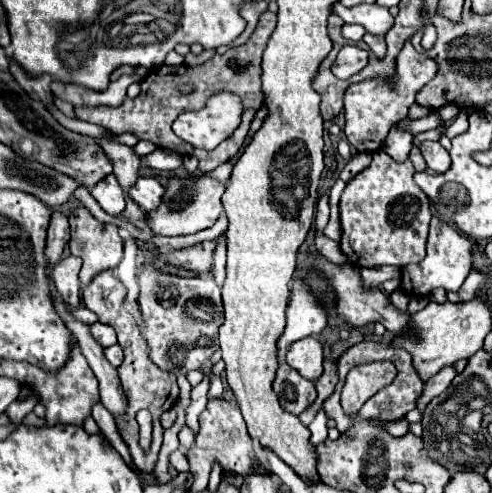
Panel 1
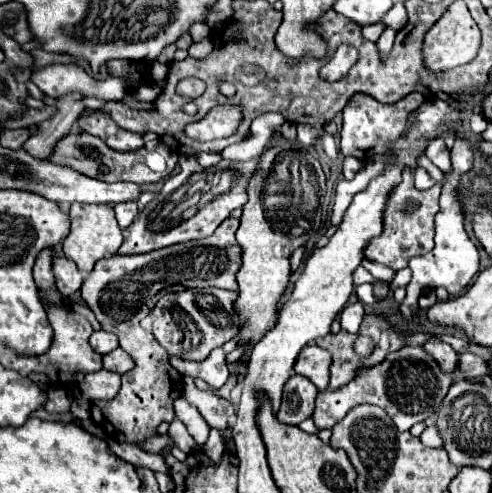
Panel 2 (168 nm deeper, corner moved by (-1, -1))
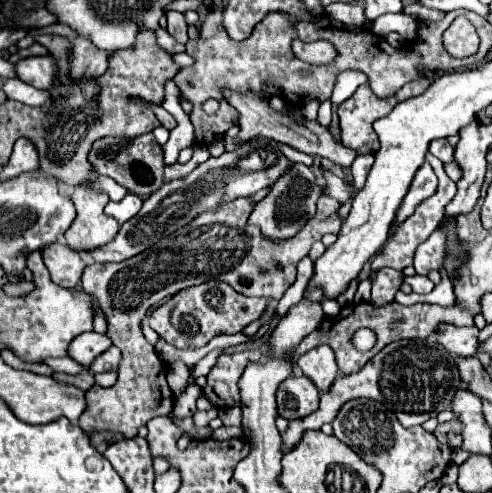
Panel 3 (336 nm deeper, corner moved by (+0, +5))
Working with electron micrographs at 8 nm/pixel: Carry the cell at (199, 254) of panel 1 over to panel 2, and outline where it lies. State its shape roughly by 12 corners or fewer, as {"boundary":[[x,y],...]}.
{"boundary":[[238,218],[96,262],[80,292],[136,368],[92,420],[136,444],[176,418],[168,352],[140,322],[162,286],[238,290]]}

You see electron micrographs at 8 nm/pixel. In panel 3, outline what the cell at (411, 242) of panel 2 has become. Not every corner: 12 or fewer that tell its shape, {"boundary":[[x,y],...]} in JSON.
{"boundary":[[443,162],[433,166],[439,186],[393,228],[371,268],[403,270],[415,248],[443,220],[457,188]]}

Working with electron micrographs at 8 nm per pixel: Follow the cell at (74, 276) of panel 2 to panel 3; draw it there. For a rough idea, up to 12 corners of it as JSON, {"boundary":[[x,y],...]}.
{"boundary":[[65,244],[41,250],[51,280],[75,288],[85,270]]}

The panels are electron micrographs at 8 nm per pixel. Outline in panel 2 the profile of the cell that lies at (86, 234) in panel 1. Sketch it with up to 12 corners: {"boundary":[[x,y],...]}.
{"boundary":[[112,204],[70,208],[64,254],[86,276],[122,244]]}

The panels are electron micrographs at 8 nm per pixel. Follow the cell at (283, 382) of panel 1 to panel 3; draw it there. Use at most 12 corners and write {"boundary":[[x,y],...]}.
{"boundary":[[289,376],[277,390],[287,420],[309,416],[319,390],[307,376]]}

